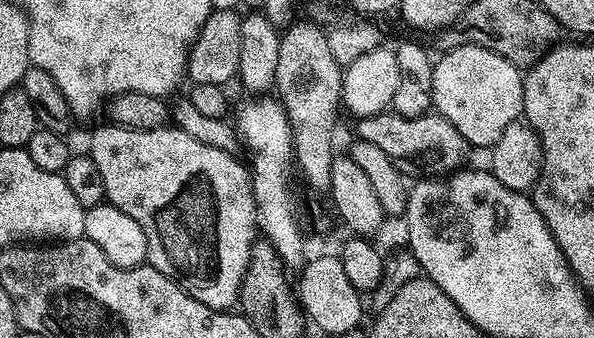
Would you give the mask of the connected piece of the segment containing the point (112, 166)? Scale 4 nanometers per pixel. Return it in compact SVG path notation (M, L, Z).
M172 124L157 130L131 130L125 126L107 125L100 126L93 132L90 153L94 164L98 164L98 172L102 172L102 188L106 201L114 208L119 208L121 212L126 212L126 216L138 220L138 224L142 224L142 232L146 232L146 244L148 245L147 265L153 266L167 278L175 278L176 283L194 300L215 310L231 311L237 305L240 285L246 276L246 268L252 255L252 246L258 240L256 196L252 191L252 176L249 167L245 163L243 166L236 154L227 154L218 148L206 148L202 140L194 140L194 136L186 136L186 132L177 130Z

